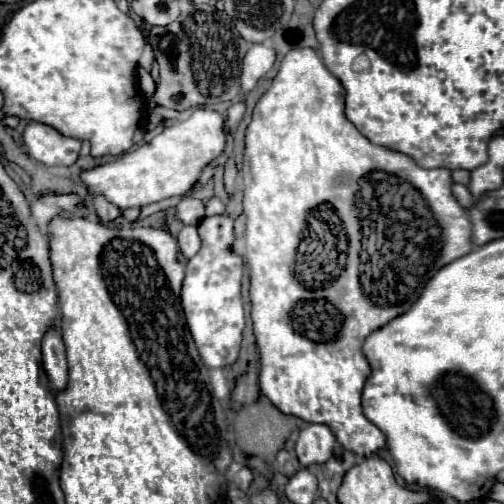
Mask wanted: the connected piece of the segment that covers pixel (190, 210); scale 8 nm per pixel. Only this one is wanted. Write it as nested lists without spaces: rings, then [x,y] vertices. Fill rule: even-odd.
[[[182,199],[176,205],[176,219],[184,225],[198,225],[198,221],[204,217],[204,203],[200,199]]]

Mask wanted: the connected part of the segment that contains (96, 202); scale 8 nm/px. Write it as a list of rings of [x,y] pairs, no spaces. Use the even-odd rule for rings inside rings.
[[[94,193],[92,195],[92,205],[94,205],[98,217],[104,219],[104,221],[112,221],[114,217],[120,215],[120,209],[116,205],[112,205],[110,201],[106,201],[106,197],[100,195],[100,193]]]

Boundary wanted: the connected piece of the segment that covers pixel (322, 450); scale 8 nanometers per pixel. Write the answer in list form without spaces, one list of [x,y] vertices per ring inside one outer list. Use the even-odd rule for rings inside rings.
[[[310,423],[306,429],[300,431],[296,441],[296,455],[298,461],[308,467],[314,463],[326,463],[334,453],[336,437],[328,425],[314,425]]]

